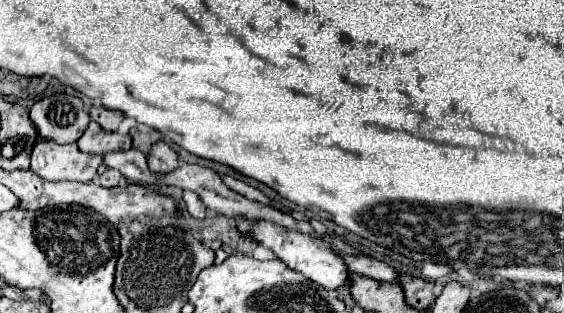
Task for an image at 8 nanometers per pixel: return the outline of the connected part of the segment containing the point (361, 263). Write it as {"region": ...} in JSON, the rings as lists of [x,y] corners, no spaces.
{"region":[[[342,252],[342,256],[344,256],[350,272],[356,272],[356,274],[368,276],[372,280],[380,280],[380,282],[390,282],[390,284],[398,284],[400,282],[400,272],[396,272],[392,266],[388,266],[382,260],[368,258],[364,254],[362,256],[350,256],[350,254]]]}

